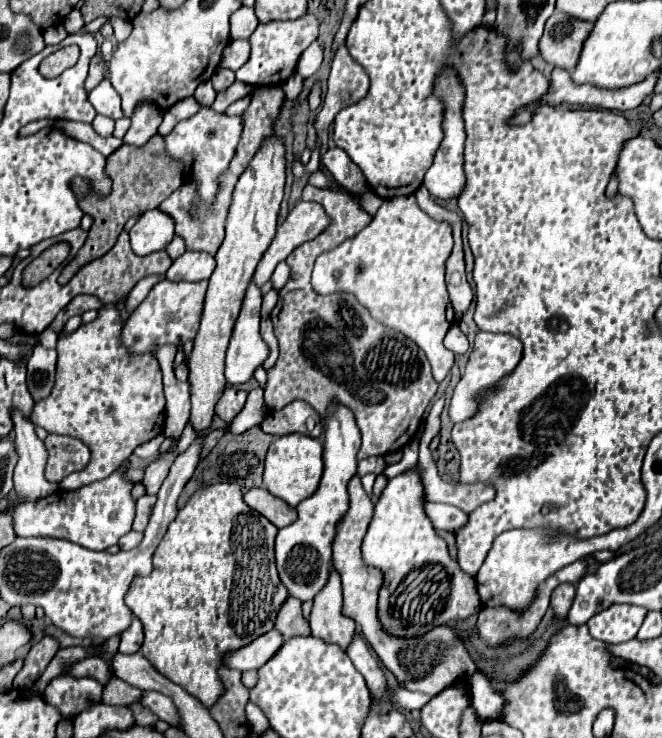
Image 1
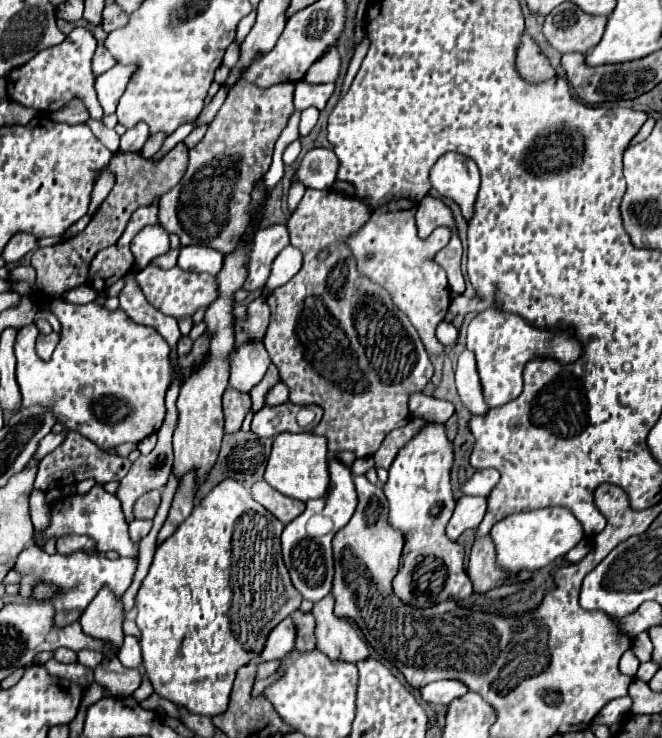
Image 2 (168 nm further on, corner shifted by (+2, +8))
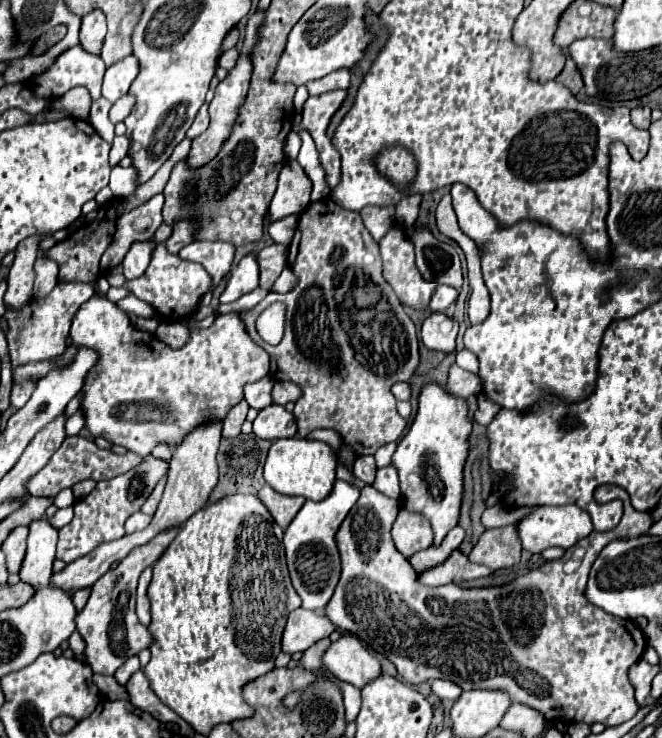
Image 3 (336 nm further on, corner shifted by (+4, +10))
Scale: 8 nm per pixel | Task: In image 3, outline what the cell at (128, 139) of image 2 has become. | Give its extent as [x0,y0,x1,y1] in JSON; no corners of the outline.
[110,135,130,167]

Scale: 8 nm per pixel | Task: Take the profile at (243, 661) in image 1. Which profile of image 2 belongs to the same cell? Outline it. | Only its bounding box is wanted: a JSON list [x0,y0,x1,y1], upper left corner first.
[262,617,296,661]

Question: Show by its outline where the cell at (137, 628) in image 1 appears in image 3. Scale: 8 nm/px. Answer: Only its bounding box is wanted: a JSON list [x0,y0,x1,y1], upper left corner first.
[114,655,140,685]

